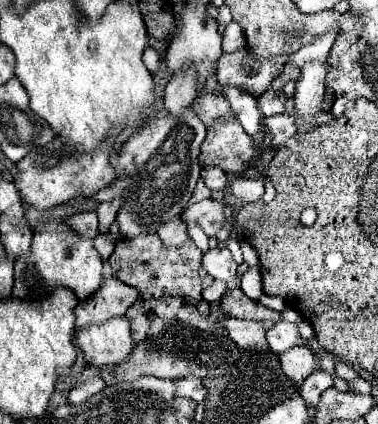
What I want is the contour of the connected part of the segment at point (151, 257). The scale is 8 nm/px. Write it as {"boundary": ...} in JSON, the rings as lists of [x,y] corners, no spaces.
{"boundary":[[[142,234],[136,238],[122,238],[116,242],[114,254],[110,256],[110,266],[114,270],[114,276],[118,280],[122,280],[124,284],[136,288],[140,292],[140,302],[136,304],[136,312],[132,312],[130,320],[146,320],[146,328],[150,328],[150,318],[148,312],[154,312],[158,302],[164,302],[166,298],[176,298],[176,306],[172,306],[169,318],[179,320],[183,318],[183,322],[202,331],[216,332],[218,324],[216,317],[203,316],[198,312],[198,304],[202,300],[200,292],[200,276],[198,276],[198,268],[200,268],[200,260],[202,260],[202,252],[196,248],[196,244],[192,240],[188,240],[182,248],[168,248],[164,246],[164,242],[158,238],[158,234]]]}

